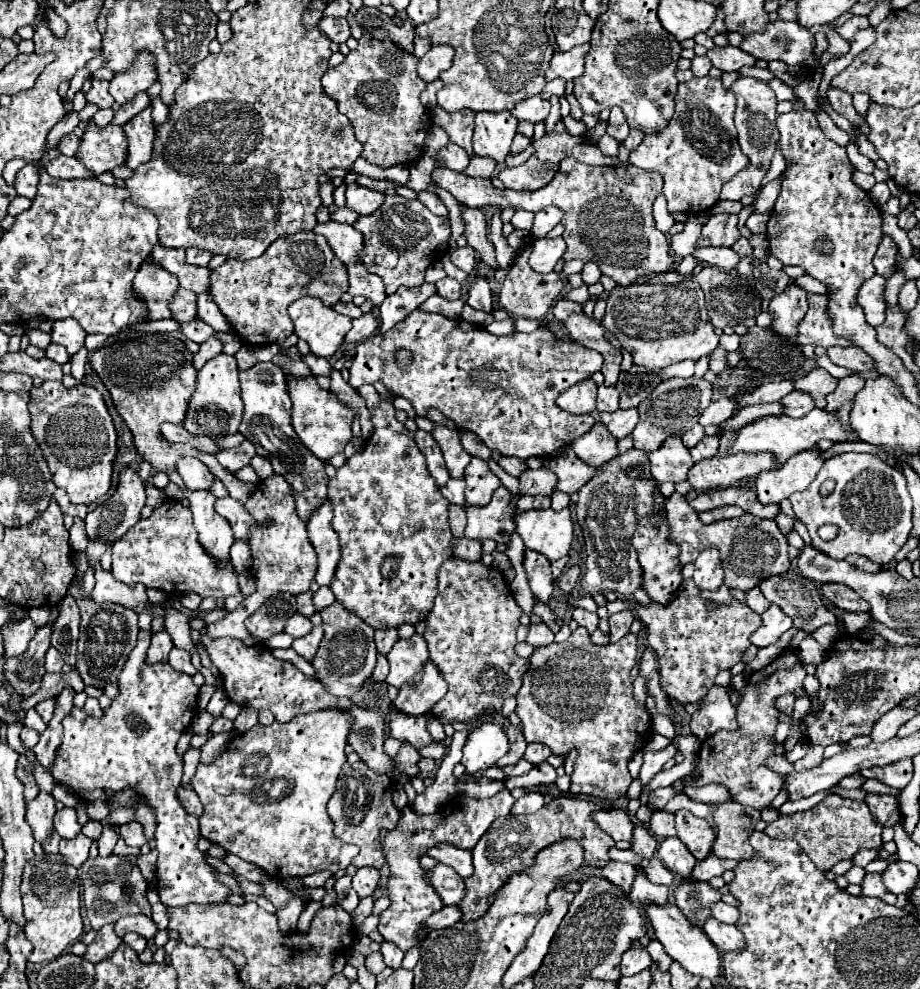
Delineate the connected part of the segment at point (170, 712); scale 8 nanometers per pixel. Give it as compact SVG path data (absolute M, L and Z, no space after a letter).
M140 631L138 633L138 645L130 653L130 659L126 661L122 675L118 679L120 695L112 701L110 709L104 713L102 719L92 719L82 709L74 707L70 715L62 721L64 723L64 741L56 751L54 763L52 763L52 777L58 783L66 783L78 797L84 801L108 801L116 791L132 787L140 795L148 799L148 803L156 809L156 849L158 849L158 869L156 869L156 889L160 895L160 901L166 907L182 907L188 903L198 905L220 905L228 903L228 897L232 895L228 885L222 885L218 881L218 871L206 861L208 853L202 853L198 849L198 819L194 815L188 815L184 807L178 803L178 797L174 795L176 787L182 779L182 759L176 755L176 743L180 735L190 727L194 715L198 713L196 701L198 701L198 687L194 685L192 677L186 673L176 671L170 665L146 665L146 649L148 649L148 637L152 633Z

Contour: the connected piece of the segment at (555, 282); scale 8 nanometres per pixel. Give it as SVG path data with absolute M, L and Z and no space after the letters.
M530 245L522 251L518 251L512 267L508 269L508 275L506 275L506 281L502 285L502 291L500 291L500 303L502 307L506 307L506 311L514 317L526 317L526 319L534 319L540 323L542 329L548 329L548 311L550 307L558 301L562 289L564 289L564 281L558 273L548 273L548 275L542 275L542 273L536 273L530 269L528 265L528 253L530 253Z

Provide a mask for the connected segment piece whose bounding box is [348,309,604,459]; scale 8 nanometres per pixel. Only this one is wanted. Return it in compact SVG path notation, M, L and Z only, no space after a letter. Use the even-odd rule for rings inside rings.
M418 309L396 323L390 331L386 331L386 335L372 335L356 347L348 383L358 389L364 383L382 381L394 395L406 397L420 417L426 417L426 413L434 407L442 415L452 419L456 427L476 433L488 449L496 449L502 455L512 455L518 459L544 459L568 447L574 439L590 431L590 427L594 425L594 419L590 415L572 415L570 411L562 411L556 405L556 399L568 387L586 379L588 369L600 371L602 361L604 359L602 355L598 355L598 351L582 347L580 343L566 343L558 339L558 347L554 347L552 331L514 331L510 335L496 337L464 319L446 319L444 315ZM398 349L410 349L414 355L414 363L408 367L408 371L398 371L398 367L394 367L394 351Z

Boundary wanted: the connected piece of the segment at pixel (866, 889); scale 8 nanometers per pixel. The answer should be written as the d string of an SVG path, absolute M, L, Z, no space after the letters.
M866 873L864 881L862 881L862 895L864 897L876 897L876 899L882 899L884 903L896 905L896 895L888 893L886 887L882 887L880 873Z

